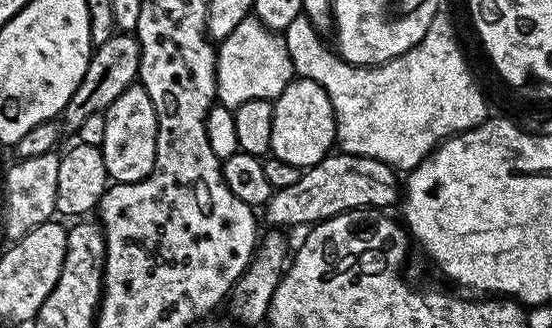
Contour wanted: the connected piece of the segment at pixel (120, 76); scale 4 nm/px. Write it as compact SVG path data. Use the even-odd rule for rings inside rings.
M115 32L114 36L108 39L108 43L97 46L90 54L88 71L84 71L84 79L80 79L76 91L60 114L63 132L68 135L77 134L81 123L84 123L88 116L103 112L116 98L124 95L126 88L135 84L139 63L140 47L137 36Z

